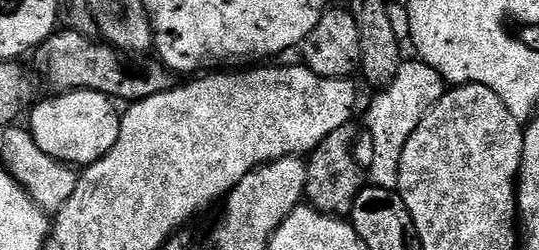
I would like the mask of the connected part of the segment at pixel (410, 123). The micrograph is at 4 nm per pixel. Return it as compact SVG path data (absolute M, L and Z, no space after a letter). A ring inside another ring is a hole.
M411 58L404 63L403 68L397 74L397 78L390 87L382 89L379 96L371 104L367 112L367 132L371 135L371 168L369 164L369 180L377 188L394 188L399 186L399 171L401 170L401 154L405 154L405 142L419 128L419 124L429 114L429 110L443 97L445 81L433 66L429 66L424 60Z

